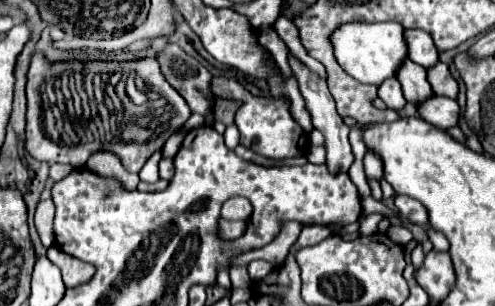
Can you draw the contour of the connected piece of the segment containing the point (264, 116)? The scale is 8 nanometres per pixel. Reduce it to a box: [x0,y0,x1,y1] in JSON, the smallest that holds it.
[236,94,308,160]

